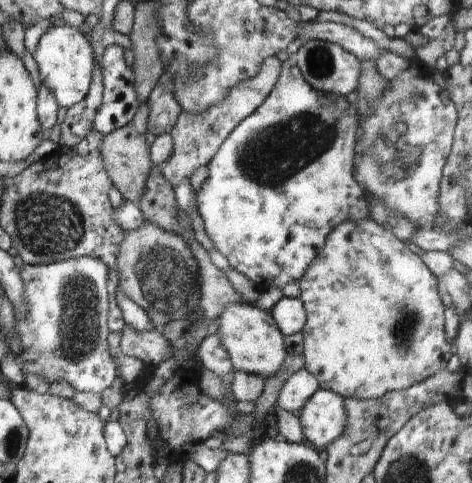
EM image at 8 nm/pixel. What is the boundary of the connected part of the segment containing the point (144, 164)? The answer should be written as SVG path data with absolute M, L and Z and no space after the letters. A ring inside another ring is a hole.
M147 102L138 107L134 118L130 120L126 126L117 128L109 132L100 143L99 153L113 186L116 187L124 200L136 203L139 201L140 195L143 193L145 182L150 172L151 158L148 144L146 144L147 118L149 106Z

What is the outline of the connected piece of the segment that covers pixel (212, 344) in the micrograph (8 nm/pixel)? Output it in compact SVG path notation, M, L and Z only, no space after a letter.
M218 333L208 335L199 347L195 348L195 351L200 356L200 362L204 368L213 372L217 377L225 378L227 374L233 372L231 358L222 346Z

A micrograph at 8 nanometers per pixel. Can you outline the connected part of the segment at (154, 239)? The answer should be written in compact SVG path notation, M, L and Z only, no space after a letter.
M148 221L134 230L125 231L116 264L118 289L146 311L154 328L162 328L174 319L188 319L198 311L198 261L187 241L176 232L162 230Z

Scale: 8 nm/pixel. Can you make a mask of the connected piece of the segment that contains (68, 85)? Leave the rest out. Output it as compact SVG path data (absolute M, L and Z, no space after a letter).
M68 25L52 26L40 38L36 48L33 57L38 65L40 80L43 86L51 92L58 106L69 109L84 100L92 80L94 53L83 32Z

